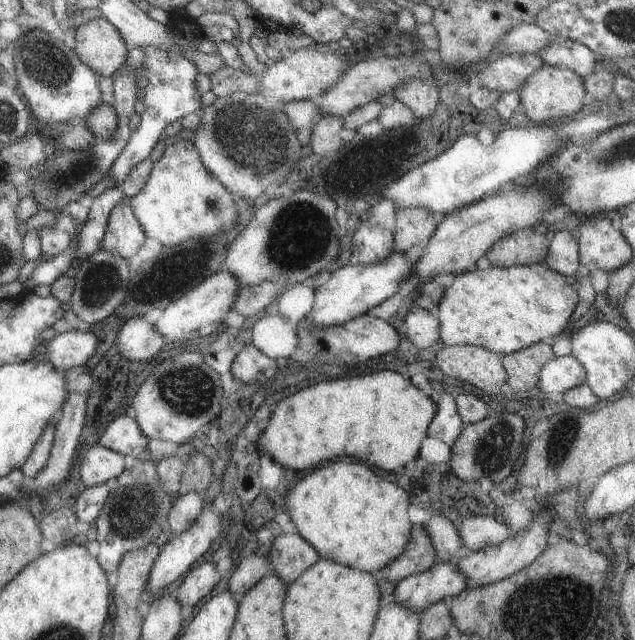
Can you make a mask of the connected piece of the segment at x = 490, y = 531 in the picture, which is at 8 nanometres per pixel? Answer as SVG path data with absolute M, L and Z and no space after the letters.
M468 516L455 524L465 552L479 551L489 545L500 544L513 534L493 516Z

